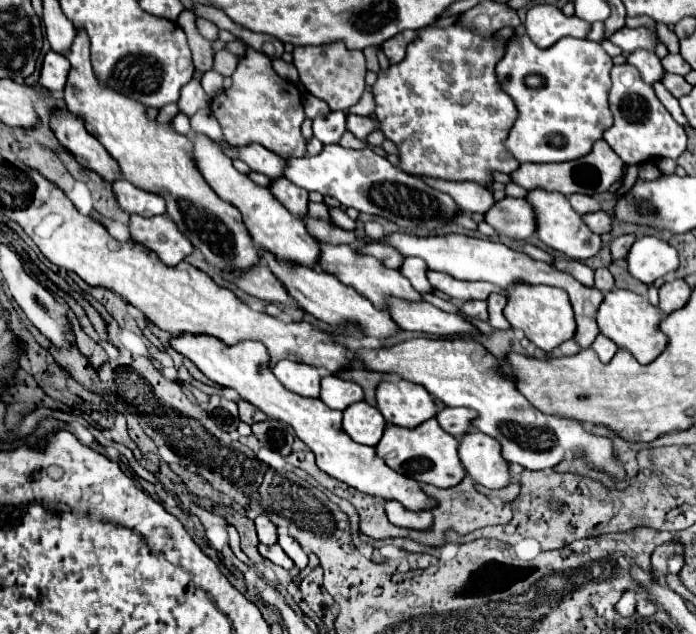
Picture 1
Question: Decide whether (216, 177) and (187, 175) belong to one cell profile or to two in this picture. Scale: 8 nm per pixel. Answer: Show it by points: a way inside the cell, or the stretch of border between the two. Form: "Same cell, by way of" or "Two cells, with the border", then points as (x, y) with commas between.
Two cells, with the border (193, 136), (191, 157), (193, 158), (194, 166), (197, 167), (203, 179), (207, 181), (209, 187), (223, 201), (230, 203), (239, 210)

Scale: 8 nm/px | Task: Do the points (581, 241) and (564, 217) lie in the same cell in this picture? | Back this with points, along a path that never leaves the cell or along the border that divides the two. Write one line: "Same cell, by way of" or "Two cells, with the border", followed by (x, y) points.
Same cell, by way of (580, 242)

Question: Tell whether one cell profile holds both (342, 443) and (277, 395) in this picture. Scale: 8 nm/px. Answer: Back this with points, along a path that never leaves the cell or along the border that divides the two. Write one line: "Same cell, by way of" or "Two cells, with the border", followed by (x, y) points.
Same cell, by way of (310, 420)

